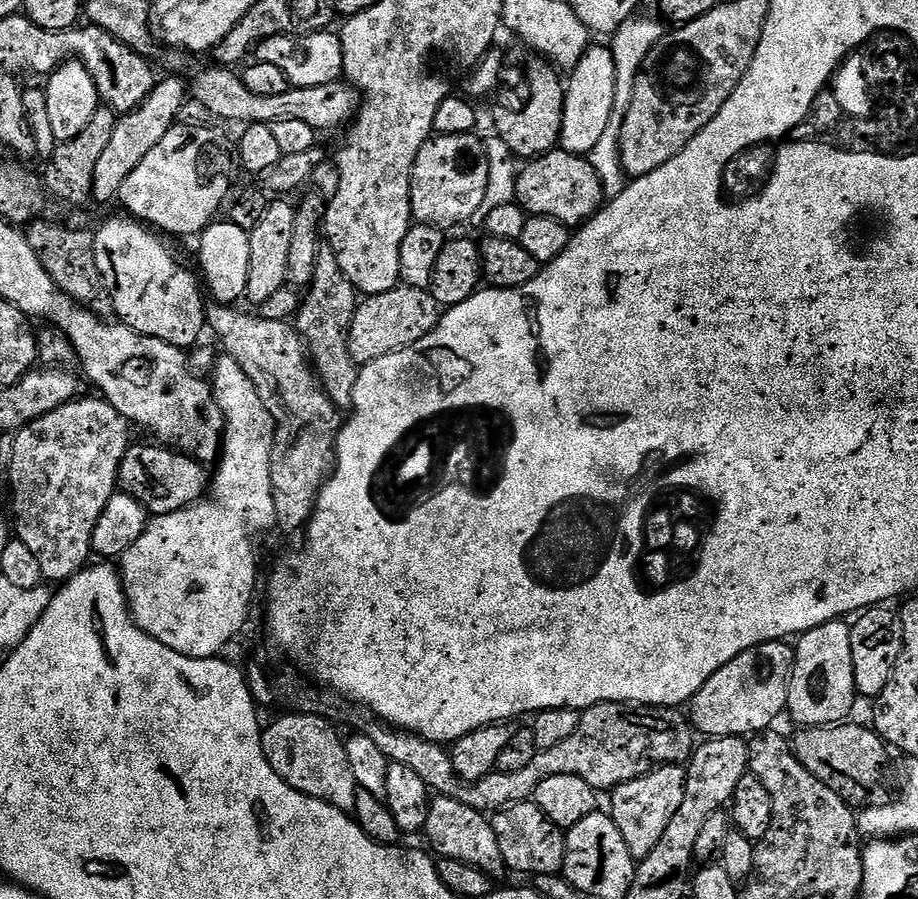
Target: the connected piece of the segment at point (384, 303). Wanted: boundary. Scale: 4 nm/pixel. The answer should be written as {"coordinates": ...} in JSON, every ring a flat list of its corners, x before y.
{"coordinates":[[398,286,381,296,361,299,356,306,356,319,348,331,348,349,358,366,378,362,429,336,440,325,441,315,440,303,427,288]]}

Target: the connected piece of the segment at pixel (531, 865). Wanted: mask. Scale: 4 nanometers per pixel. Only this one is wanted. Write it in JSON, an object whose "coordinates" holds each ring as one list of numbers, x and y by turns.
{"coordinates":[[534,802,515,804,491,817,494,834,498,834,498,846,502,850,505,869,525,872,528,878,550,874,555,876,564,870,565,833,550,822,546,814]]}

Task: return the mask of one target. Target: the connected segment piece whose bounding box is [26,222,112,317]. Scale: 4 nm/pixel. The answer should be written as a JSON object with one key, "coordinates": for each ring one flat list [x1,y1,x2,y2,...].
{"coordinates":[[33,223,27,229,26,235,46,274,50,274,52,281,71,300,92,309,98,316,107,317,112,312,112,300,108,297,102,274,98,270,98,262,94,258,95,235,91,231,83,232,80,228,67,228,64,224,40,223]]}

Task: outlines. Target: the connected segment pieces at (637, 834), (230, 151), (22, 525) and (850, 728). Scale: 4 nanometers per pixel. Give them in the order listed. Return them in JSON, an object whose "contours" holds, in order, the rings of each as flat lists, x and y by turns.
{"contours":[[[680,766,656,768,647,776,618,786,611,793,610,815,618,826,622,834,622,842,626,842,633,860,637,862,644,860,646,854,650,854,650,850,658,846,658,838,666,834,666,826,670,826,670,818,674,818,674,814,678,814,678,806,682,806,685,775,685,769]],[[177,122,166,138,134,166,130,178,122,182,118,200,124,203,129,217,145,226,172,236,196,238,217,219,216,211,223,206,224,199,225,204,229,199,228,191,232,188,232,175,238,172,238,160,233,145,231,148,214,129,184,123]],[[77,398,72,403,62,406,58,410,54,410,50,414,40,417,32,424,21,428,15,433,12,440,12,455,8,468,8,480,12,483,12,512,10,511,10,520,14,525,15,539,21,540,30,550,30,554,34,554,34,558,38,558,38,566,42,566,42,574,45,581,60,580,59,582,67,582,71,576,76,576,89,563,88,556,93,555,92,539,94,538,94,526,98,526,98,518,102,518,102,510,106,510,106,502,110,502,110,498,116,495,118,491,118,481,120,479,120,467,124,455,128,453,130,447,130,439,128,440,128,431,130,425,124,419,122,414,118,414,118,410,114,410,114,406,109,404,103,398,95,398,96,400,83,400]],[[845,722,827,728,804,728,794,736,798,762,848,804,868,806,879,801,884,792,884,767,888,764,889,745,871,727]]]}

